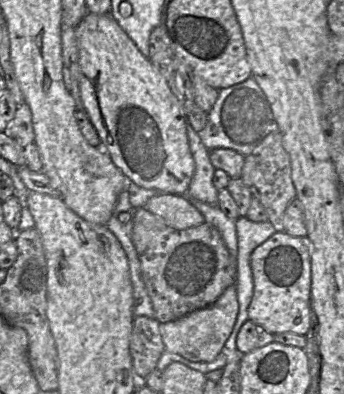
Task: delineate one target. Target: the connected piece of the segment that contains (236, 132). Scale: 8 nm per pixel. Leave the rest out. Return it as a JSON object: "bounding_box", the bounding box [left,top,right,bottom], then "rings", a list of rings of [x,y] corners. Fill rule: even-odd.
{"bounding_box":[199,78,278,158],"rings":[[[252,78],[219,90],[219,95],[202,132],[199,132],[202,143],[209,151],[214,149],[231,149],[245,158],[270,133],[278,131],[278,124],[270,104],[257,82]]]}

